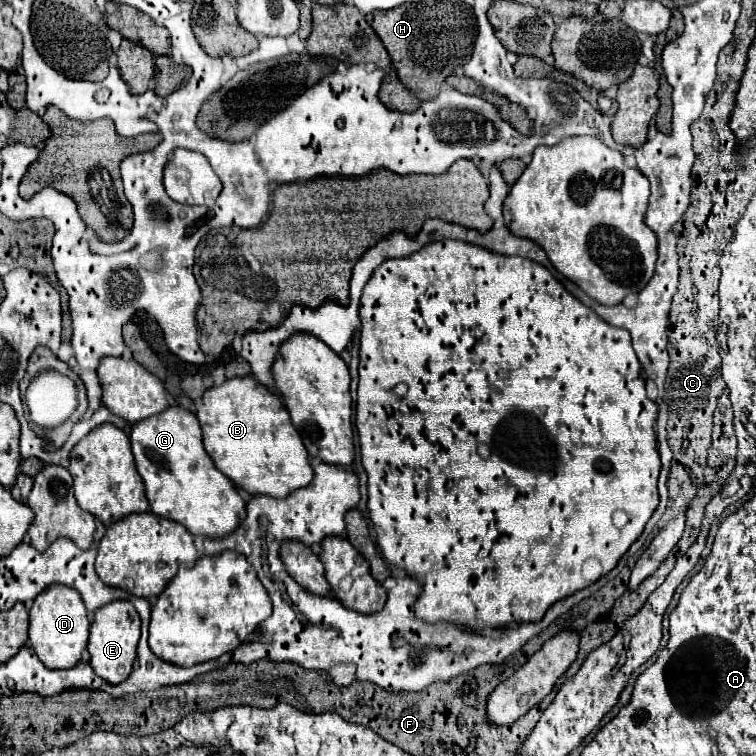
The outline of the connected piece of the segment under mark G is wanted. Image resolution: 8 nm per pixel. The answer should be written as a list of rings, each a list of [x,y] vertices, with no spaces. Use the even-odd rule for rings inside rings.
[[[172,405],[154,417],[134,423],[130,441],[132,441],[132,455],[136,459],[136,469],[146,485],[146,497],[150,501],[152,513],[178,521],[192,535],[204,535],[204,537],[224,537],[232,533],[246,517],[246,509],[244,509],[246,503],[238,495],[234,483],[216,469],[210,455],[202,447],[202,433],[200,433],[200,423],[196,419],[196,413],[180,405]]]

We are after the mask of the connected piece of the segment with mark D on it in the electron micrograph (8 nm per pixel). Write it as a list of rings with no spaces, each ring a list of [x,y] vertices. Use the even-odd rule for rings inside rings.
[[[50,585],[44,589],[30,607],[30,629],[28,639],[38,659],[50,669],[70,669],[82,659],[82,651],[88,643],[88,611],[82,605],[82,597],[66,585]]]

